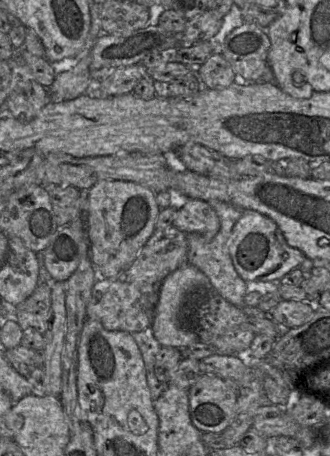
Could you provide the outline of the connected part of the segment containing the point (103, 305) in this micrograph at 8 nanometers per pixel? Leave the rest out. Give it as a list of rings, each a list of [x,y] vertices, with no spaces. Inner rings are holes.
[[[173,225],[155,230],[140,250],[131,266],[115,278],[98,278],[95,282],[87,305],[87,319],[99,321],[109,331],[127,331],[136,333],[152,326],[155,309],[159,301],[160,289],[164,279],[187,263],[187,234]]]

